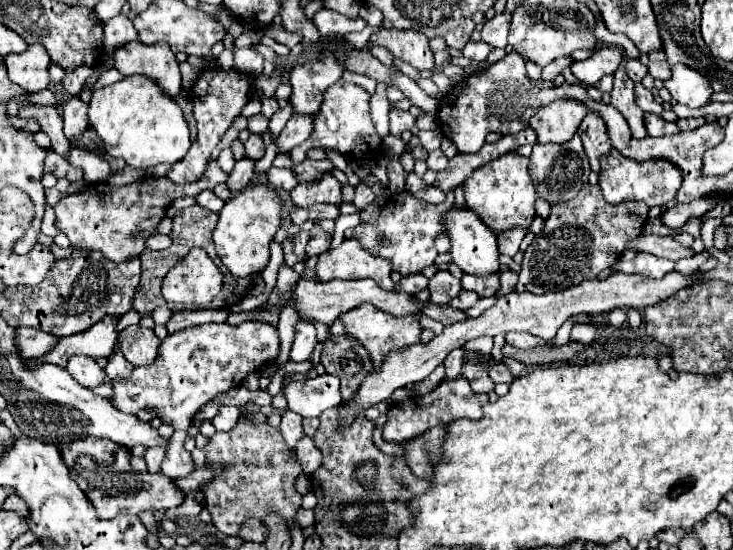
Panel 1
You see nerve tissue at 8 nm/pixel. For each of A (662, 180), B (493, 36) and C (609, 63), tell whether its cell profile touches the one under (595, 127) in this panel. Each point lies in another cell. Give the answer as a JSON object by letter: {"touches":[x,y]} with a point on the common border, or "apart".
{"A":{"touches":[600,158]},"B":"apart","C":"apart"}

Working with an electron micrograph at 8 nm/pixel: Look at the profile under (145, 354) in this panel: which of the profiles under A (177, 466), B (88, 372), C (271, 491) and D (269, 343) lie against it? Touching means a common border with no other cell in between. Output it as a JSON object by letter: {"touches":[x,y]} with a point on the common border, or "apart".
{"A":"apart","B":"apart","C":"apart","D":{"touches":[153,361]}}

